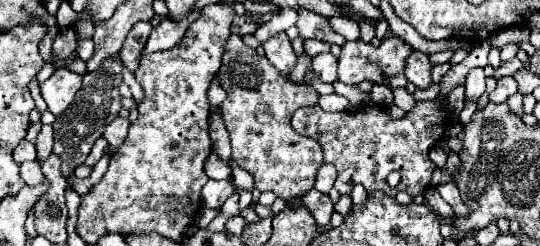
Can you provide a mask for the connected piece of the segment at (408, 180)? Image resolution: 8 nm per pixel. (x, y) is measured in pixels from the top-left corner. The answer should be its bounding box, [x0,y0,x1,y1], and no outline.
[291,41,489,195]

